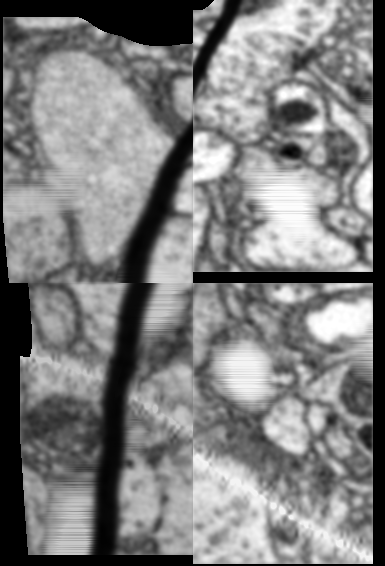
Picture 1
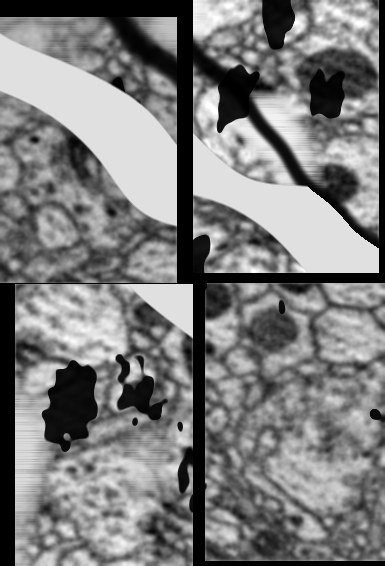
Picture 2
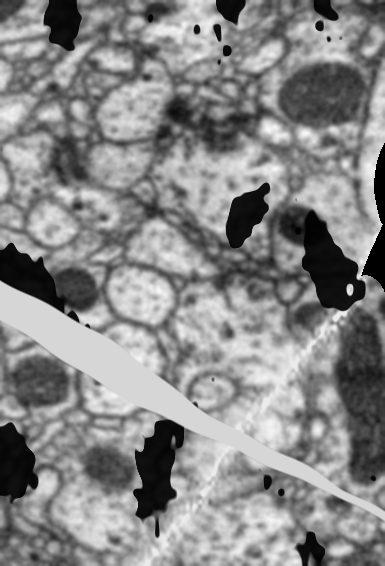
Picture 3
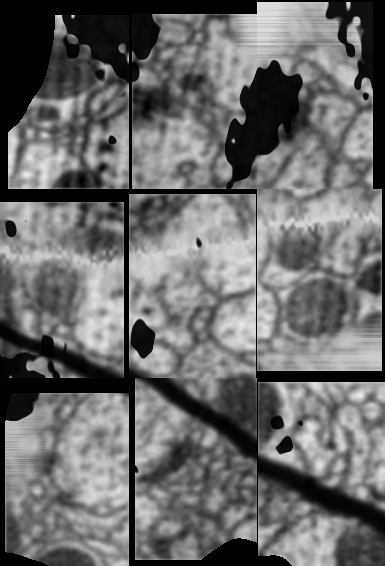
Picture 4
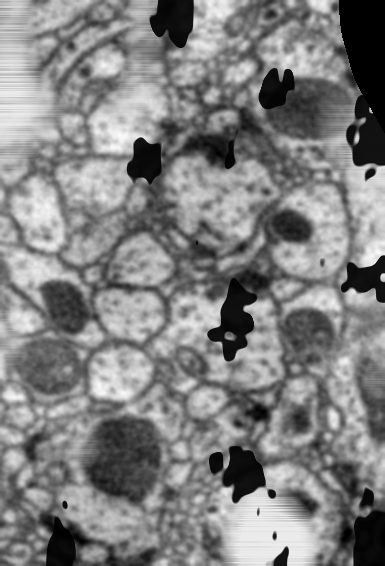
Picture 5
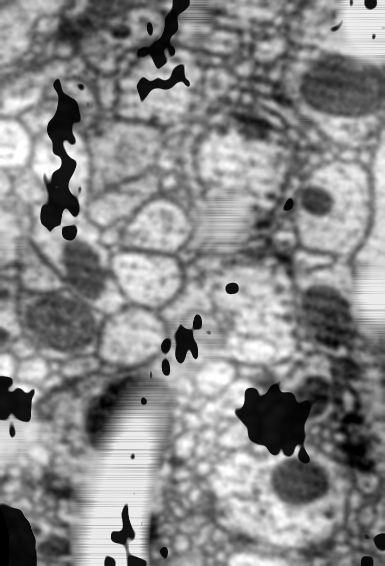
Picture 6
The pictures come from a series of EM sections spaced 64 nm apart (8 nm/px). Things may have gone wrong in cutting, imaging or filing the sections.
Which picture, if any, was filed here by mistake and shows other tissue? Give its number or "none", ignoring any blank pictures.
1

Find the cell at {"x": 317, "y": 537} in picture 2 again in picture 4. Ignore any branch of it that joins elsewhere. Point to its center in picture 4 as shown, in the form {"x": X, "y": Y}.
{"x": 307, "y": 435}

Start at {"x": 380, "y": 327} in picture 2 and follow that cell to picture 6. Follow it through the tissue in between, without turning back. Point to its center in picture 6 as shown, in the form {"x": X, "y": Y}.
{"x": 130, "y": 338}

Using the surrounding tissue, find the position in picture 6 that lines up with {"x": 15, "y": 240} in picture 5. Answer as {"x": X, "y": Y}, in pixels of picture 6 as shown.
{"x": 42, "y": 196}

